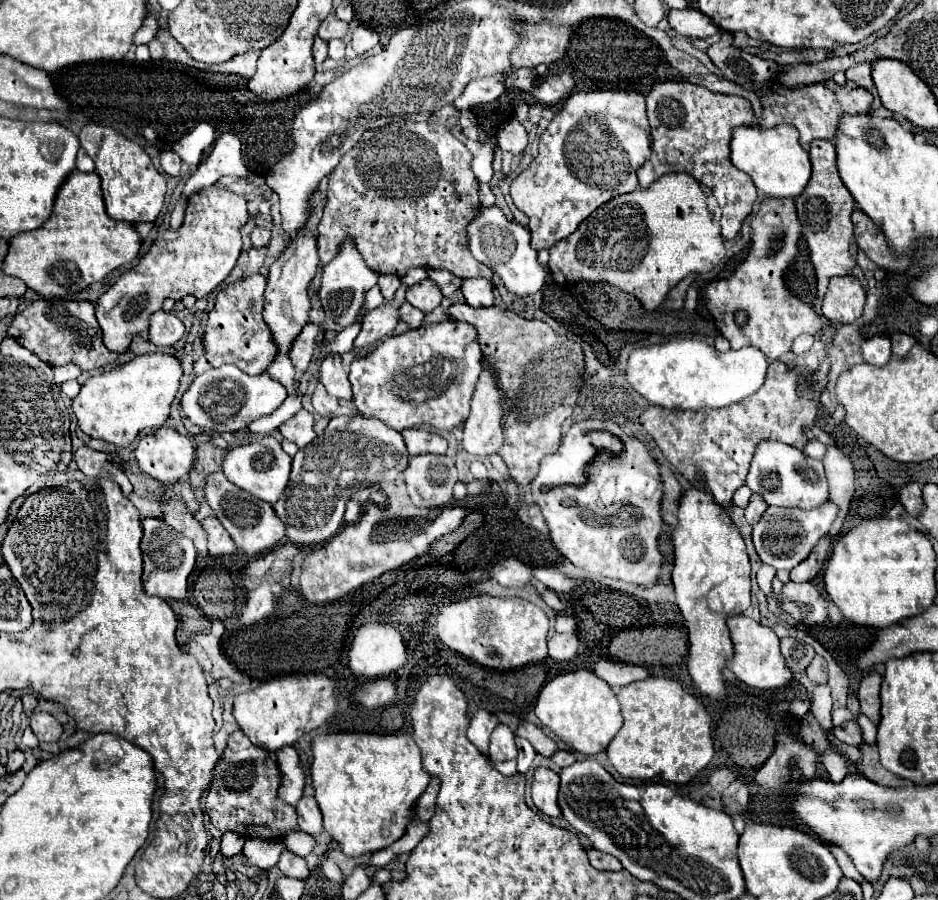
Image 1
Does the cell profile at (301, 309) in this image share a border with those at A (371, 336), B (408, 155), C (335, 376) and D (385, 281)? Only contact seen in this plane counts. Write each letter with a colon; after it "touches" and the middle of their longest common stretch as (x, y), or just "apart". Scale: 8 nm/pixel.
A: apart
B: touches (317, 251)
C: apart
D: apart

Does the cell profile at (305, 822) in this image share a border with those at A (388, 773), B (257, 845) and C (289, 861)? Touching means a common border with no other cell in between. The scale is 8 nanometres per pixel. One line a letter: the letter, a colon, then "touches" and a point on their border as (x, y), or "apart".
A: touches (320, 810)
B: apart
C: apart

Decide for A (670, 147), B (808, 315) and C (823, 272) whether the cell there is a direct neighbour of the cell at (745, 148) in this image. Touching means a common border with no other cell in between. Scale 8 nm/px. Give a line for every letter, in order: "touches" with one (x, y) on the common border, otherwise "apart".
A: touches (735, 165)
B: touches (780, 197)
C: touches (810, 175)

